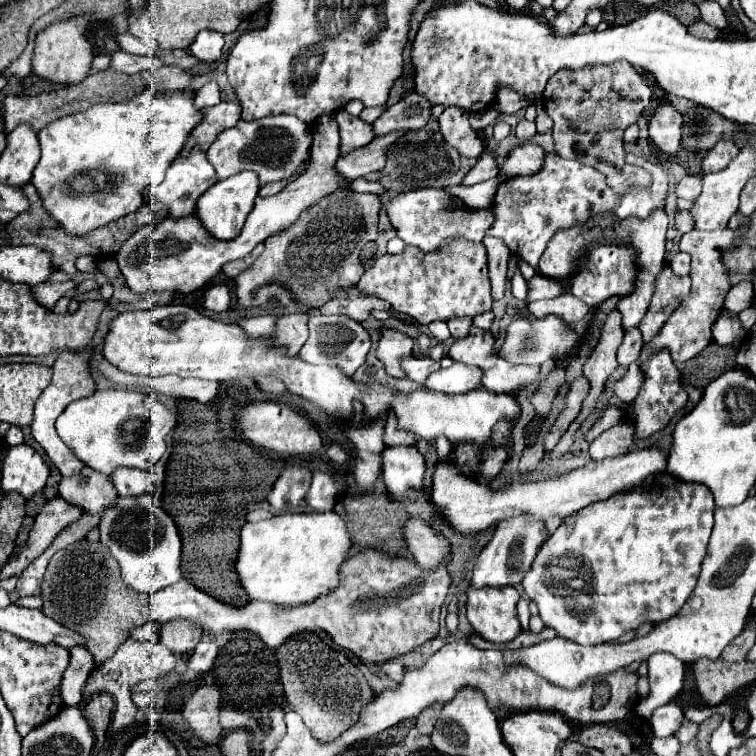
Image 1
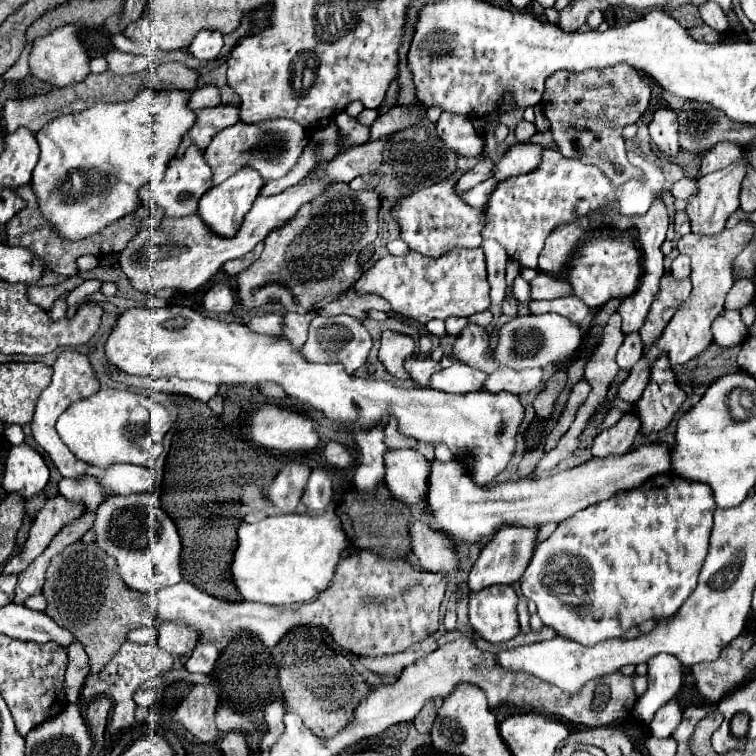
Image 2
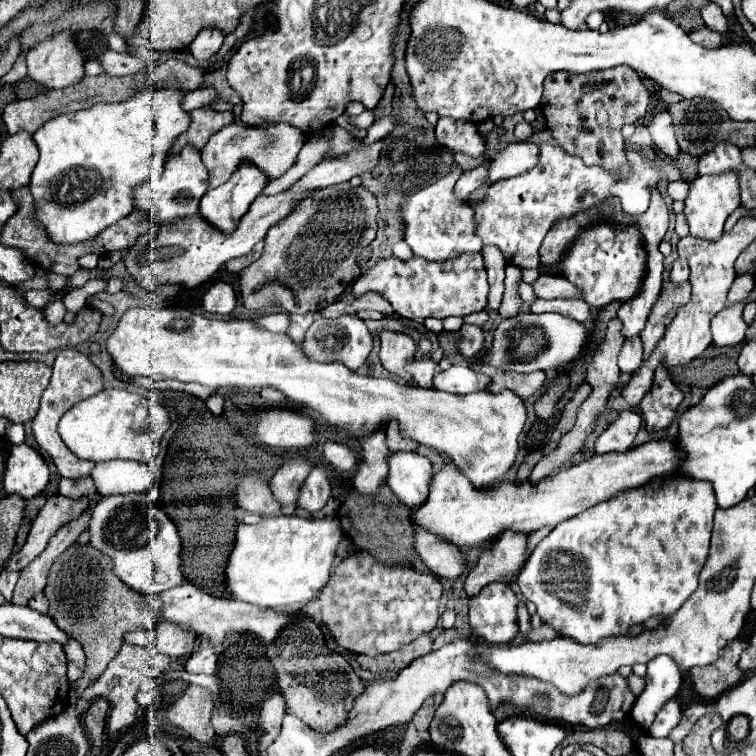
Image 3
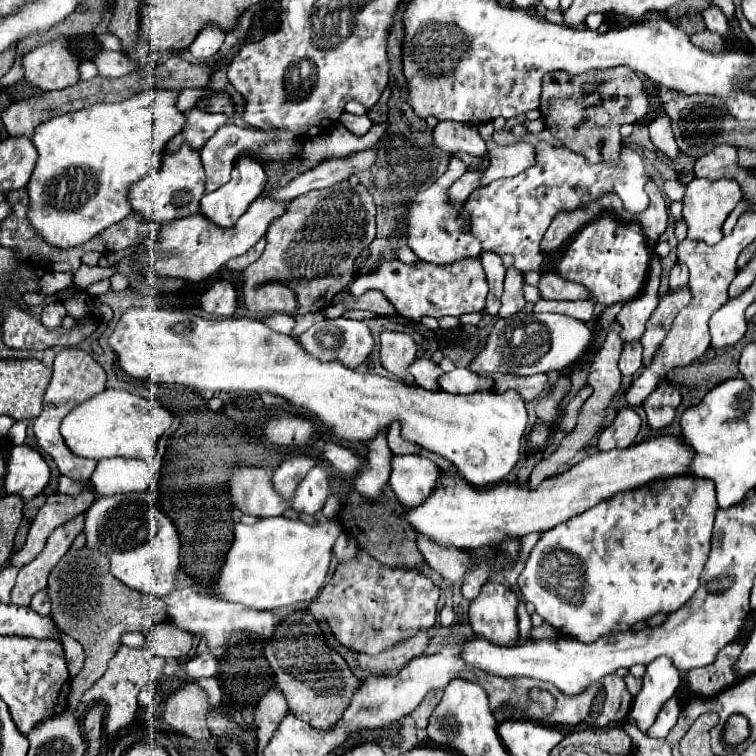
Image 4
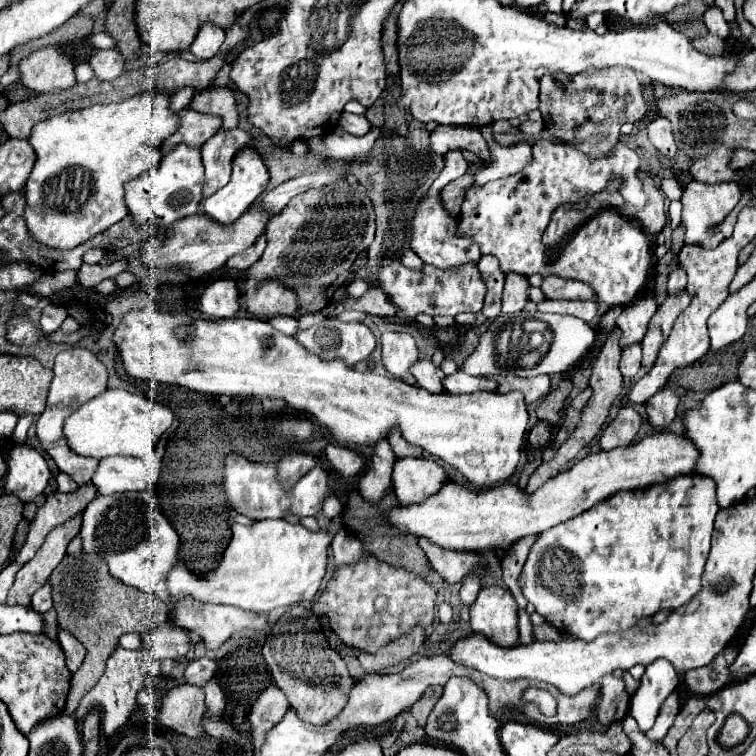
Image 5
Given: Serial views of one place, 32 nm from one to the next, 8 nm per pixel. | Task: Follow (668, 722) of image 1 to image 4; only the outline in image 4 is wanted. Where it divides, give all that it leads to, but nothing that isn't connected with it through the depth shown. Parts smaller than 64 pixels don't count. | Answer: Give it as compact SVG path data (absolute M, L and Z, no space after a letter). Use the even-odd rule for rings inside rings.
M674 695L660 710L654 726L648 730L648 736L650 738L666 738L672 724L676 724L676 720L678 720L678 714L680 714L680 703L677 696Z

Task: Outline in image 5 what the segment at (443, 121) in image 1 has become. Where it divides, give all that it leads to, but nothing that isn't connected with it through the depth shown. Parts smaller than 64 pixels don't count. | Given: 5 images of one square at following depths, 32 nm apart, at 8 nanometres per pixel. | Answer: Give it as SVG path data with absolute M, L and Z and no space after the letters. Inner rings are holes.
M436 126L430 134L430 150L436 154L452 148L474 152L486 166L490 164L490 148L478 128L470 126Z

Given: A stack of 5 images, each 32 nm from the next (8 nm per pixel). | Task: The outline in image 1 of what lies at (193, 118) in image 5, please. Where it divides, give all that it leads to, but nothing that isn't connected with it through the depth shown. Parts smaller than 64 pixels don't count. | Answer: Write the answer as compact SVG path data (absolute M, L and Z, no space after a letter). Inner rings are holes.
M220 102L218 106L204 108L202 122L190 132L192 144L198 144L202 150L206 150L210 146L210 136L212 140L216 140L222 130L236 126L236 122L240 120L240 112L242 108L238 102Z

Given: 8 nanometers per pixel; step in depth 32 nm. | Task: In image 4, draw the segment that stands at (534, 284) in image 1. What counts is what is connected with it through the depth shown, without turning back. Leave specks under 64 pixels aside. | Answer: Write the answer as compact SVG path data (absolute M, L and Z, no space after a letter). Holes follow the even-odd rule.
M546 272L538 284L544 300L586 300L588 290L582 284L572 284L554 272Z

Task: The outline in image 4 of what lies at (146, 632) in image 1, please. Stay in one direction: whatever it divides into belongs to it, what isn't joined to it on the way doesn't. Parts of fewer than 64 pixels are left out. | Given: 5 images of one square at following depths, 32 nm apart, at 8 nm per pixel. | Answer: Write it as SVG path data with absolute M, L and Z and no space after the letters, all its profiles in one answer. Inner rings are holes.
M128 632L122 636L122 644L128 648L142 648L146 646L146 636L142 632Z

